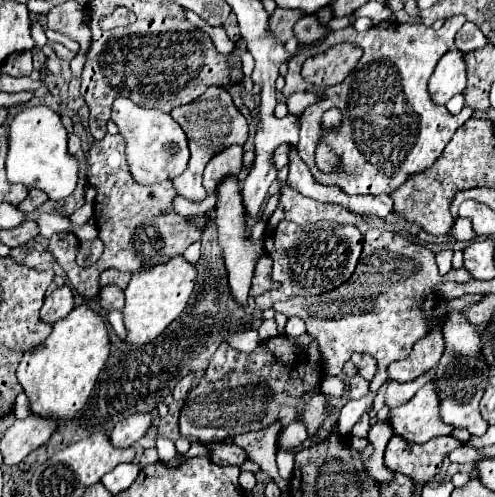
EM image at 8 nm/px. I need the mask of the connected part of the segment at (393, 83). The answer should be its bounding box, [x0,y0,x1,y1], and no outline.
[282,15,474,195]

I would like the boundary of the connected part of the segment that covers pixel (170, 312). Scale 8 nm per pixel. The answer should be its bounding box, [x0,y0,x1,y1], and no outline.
[122,255,196,345]

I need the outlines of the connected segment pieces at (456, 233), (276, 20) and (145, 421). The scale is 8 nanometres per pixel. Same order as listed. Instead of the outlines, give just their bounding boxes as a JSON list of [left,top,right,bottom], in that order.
[[448,217,476,241],[268,9,302,43],[110,411,158,447]]

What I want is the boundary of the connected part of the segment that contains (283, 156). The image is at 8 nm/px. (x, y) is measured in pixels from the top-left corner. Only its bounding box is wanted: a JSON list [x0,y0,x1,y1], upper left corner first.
[274,145,290,169]

